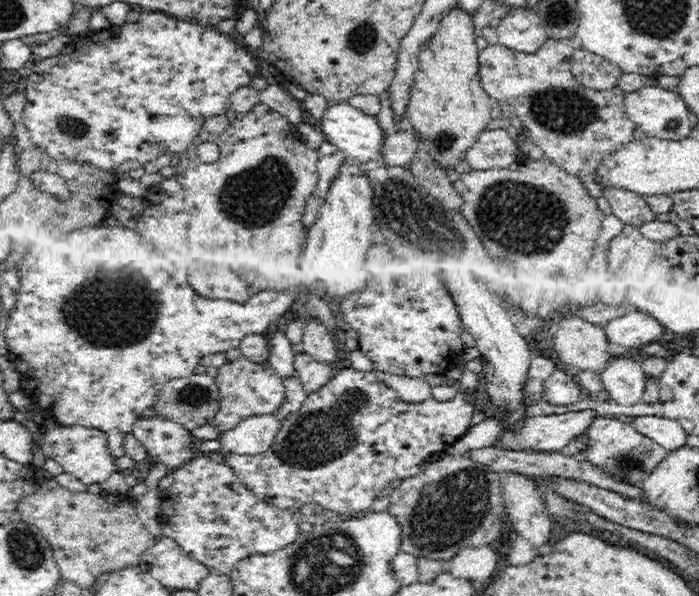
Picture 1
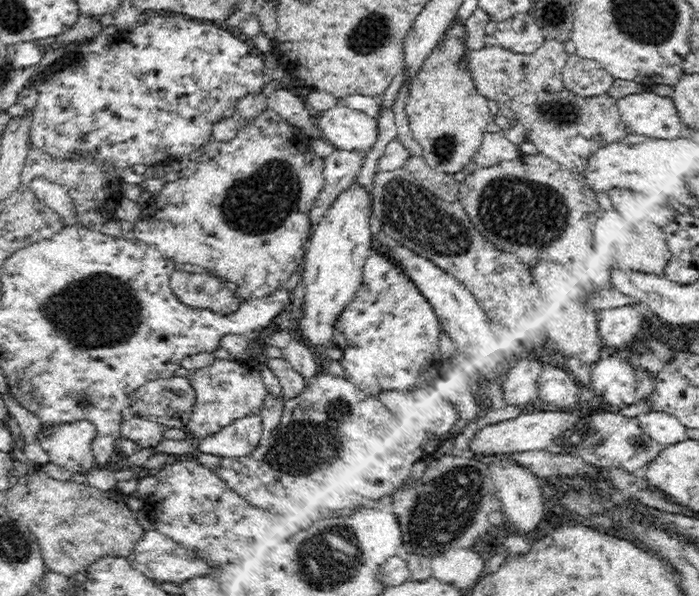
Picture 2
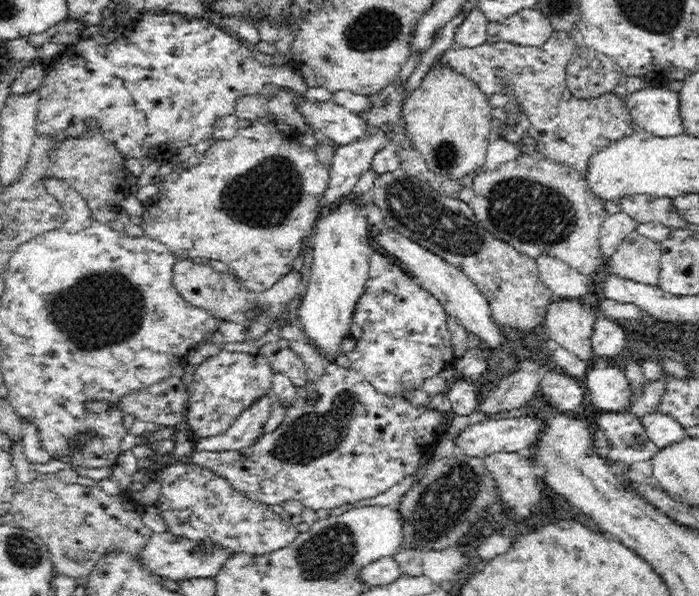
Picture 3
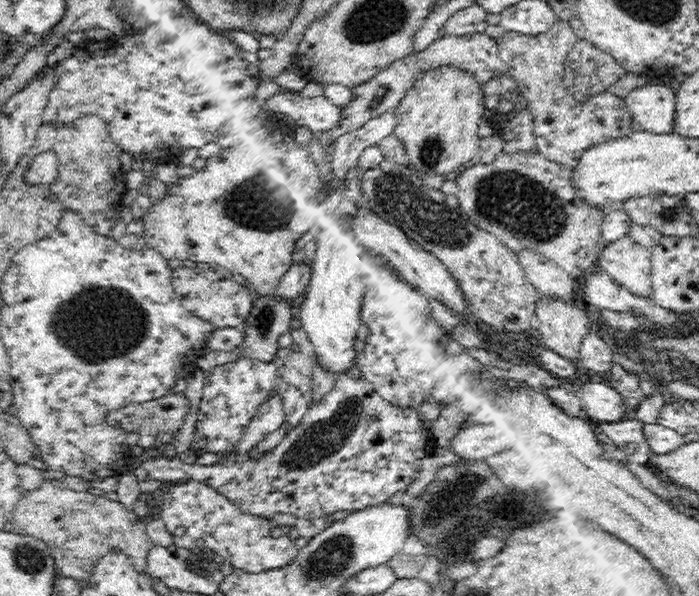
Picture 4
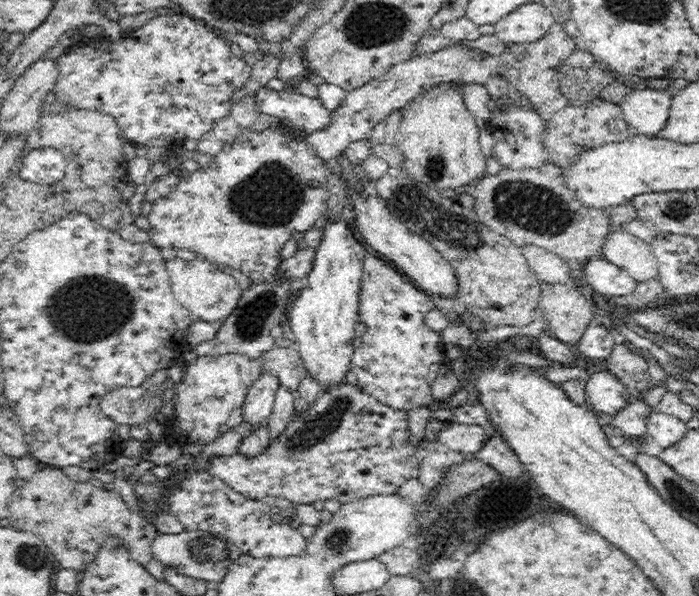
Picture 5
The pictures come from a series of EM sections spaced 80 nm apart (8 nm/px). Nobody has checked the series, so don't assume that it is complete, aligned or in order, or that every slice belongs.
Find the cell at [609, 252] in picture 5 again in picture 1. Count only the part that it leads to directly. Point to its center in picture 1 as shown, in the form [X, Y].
[634, 266]

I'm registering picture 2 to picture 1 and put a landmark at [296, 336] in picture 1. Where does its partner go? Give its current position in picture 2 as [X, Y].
[280, 343]

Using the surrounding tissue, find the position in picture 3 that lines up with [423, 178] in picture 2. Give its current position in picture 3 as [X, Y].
[427, 178]

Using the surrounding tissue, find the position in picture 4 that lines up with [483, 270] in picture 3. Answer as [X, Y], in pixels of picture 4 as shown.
[468, 265]

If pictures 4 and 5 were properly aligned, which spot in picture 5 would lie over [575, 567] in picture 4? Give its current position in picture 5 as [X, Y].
[565, 567]

